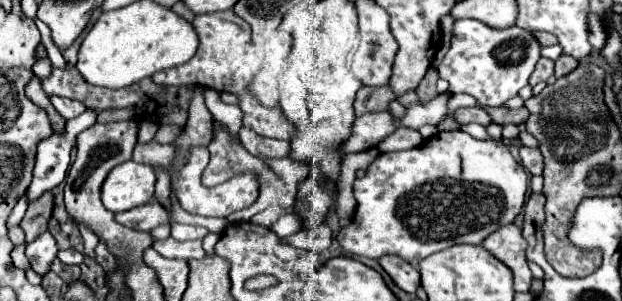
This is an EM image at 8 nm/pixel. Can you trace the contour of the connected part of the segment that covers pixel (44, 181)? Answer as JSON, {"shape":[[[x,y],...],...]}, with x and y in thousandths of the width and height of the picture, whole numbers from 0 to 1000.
{"shape":[[[138,362],[125,389],[109,402],[109,435],[103,449],[80,449],[61,475],[58,502],[58,548],[55,588],[45,621],[45,668],[61,661],[71,635],[84,635],[93,608],[103,601],[109,548],[113,548],[113,502],[125,442],[148,422],[154,409],[154,369]]]}

